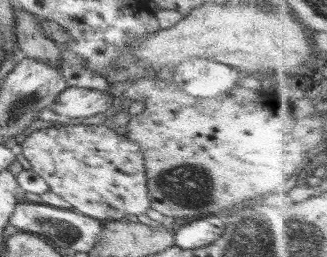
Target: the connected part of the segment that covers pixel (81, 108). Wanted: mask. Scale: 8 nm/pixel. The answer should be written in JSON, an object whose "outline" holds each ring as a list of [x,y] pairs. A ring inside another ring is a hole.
{"outline":[[[67,86],[58,93],[51,109],[56,116],[88,118],[88,116],[106,112],[114,102],[112,95],[108,92]]]}

